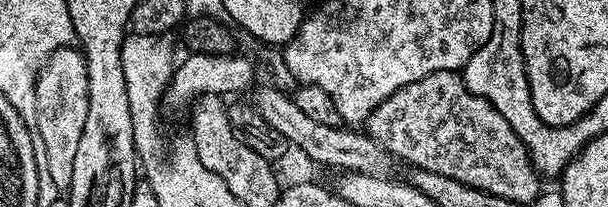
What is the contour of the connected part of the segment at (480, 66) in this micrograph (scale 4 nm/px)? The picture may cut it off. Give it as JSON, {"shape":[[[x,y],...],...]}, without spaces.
{"shape":[[[494,26],[492,35],[488,39],[488,43],[474,53],[472,59],[468,59],[466,68],[461,70],[461,77],[466,82],[468,91],[475,93],[480,99],[486,99],[492,107],[504,115],[508,123],[511,124],[513,131],[520,137],[526,145],[527,151],[530,153],[532,161],[540,157],[540,145],[560,145],[568,139],[578,139],[578,137],[568,137],[568,135],[582,135],[582,131],[562,131],[562,127],[552,127],[548,123],[544,123],[544,119],[540,119],[540,115],[536,115],[534,110],[533,97],[530,94],[530,83],[526,74],[526,67],[520,67],[520,55],[522,51],[516,51],[516,33],[513,30],[504,27]]]}

